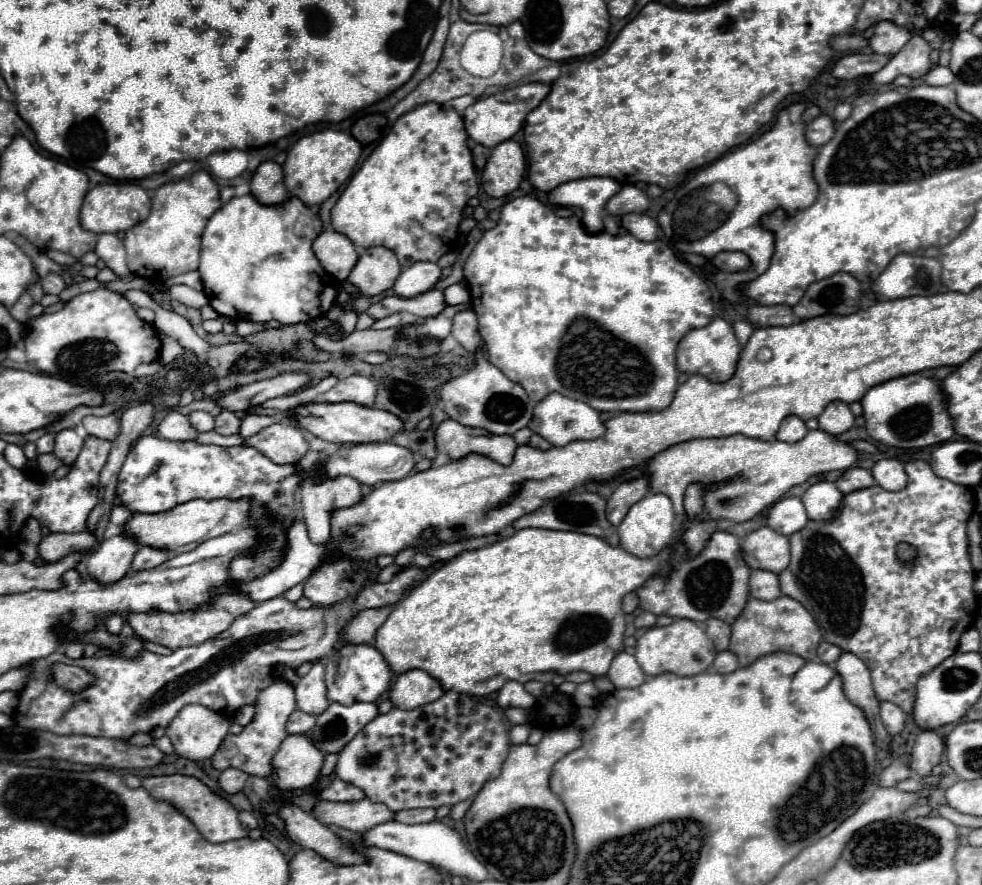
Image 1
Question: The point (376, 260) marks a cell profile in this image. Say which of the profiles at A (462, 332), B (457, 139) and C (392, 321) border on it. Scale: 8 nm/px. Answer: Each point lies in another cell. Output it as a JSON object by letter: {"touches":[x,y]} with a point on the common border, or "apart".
{"A":"apart","B":{"touches":[389,249]},"C":"apart"}

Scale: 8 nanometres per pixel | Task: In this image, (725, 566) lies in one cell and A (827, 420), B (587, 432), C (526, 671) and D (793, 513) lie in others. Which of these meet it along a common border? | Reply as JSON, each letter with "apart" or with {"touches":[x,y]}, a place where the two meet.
{"A":"apart","B":"apart","C":{"touches":[659,574]},"D":"apart"}

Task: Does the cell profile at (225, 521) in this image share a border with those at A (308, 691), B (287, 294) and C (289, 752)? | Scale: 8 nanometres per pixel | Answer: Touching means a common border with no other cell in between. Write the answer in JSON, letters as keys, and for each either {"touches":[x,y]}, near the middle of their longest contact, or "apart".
{"A":"apart","B":"apart","C":"apart"}

